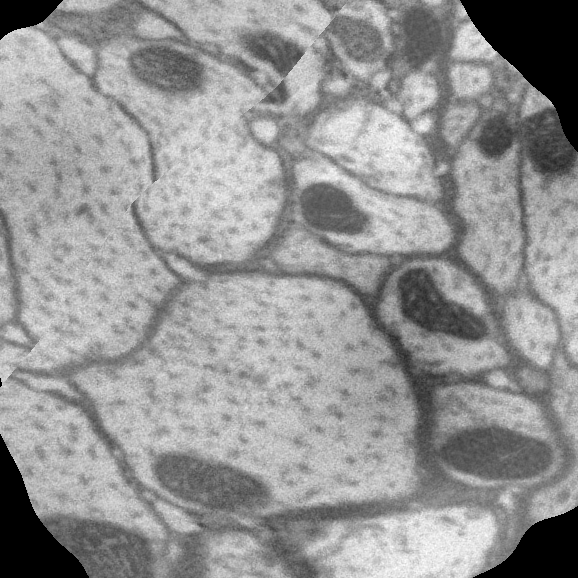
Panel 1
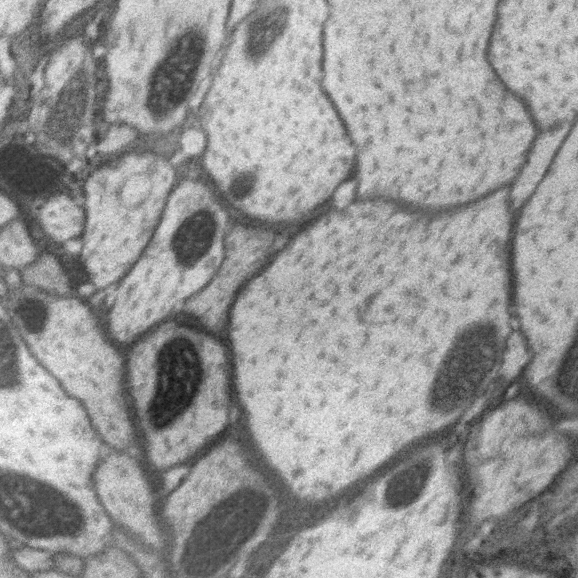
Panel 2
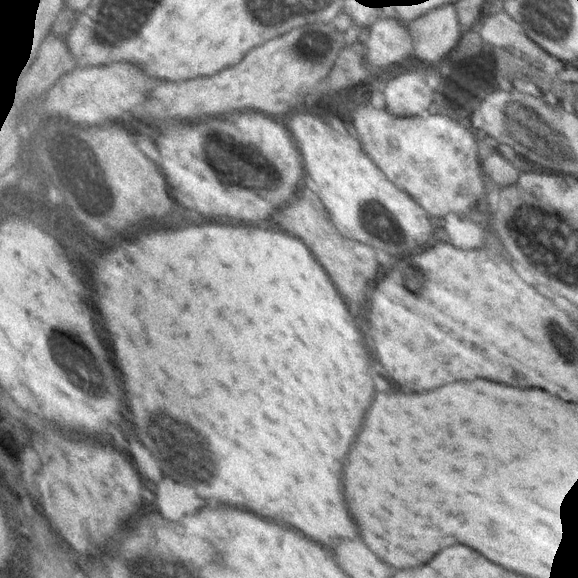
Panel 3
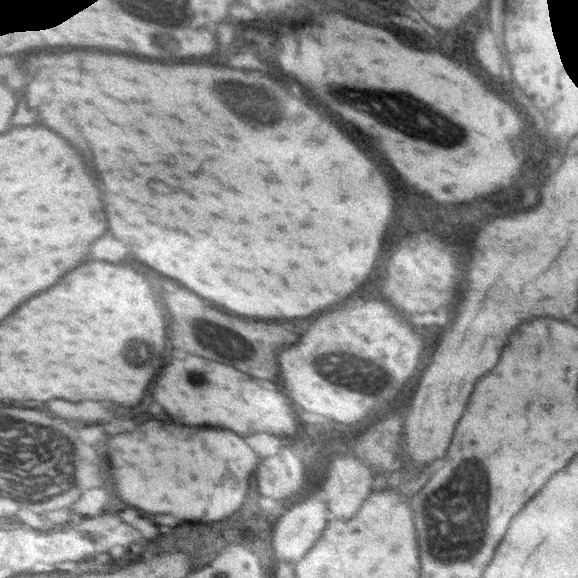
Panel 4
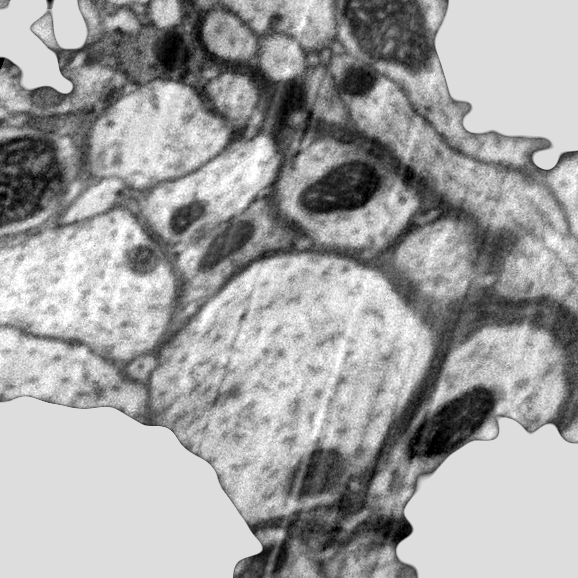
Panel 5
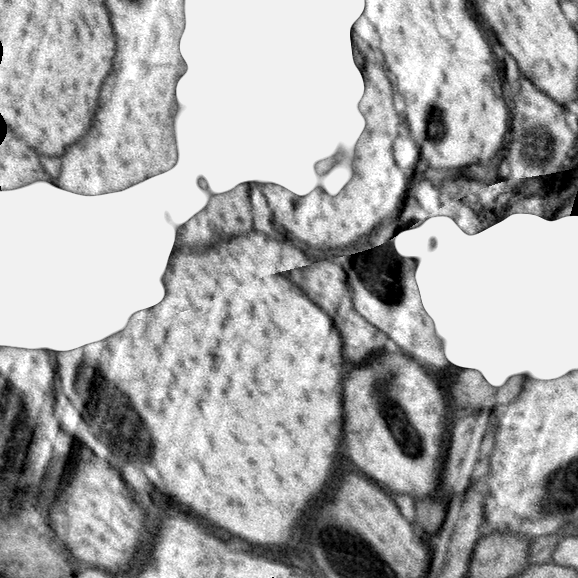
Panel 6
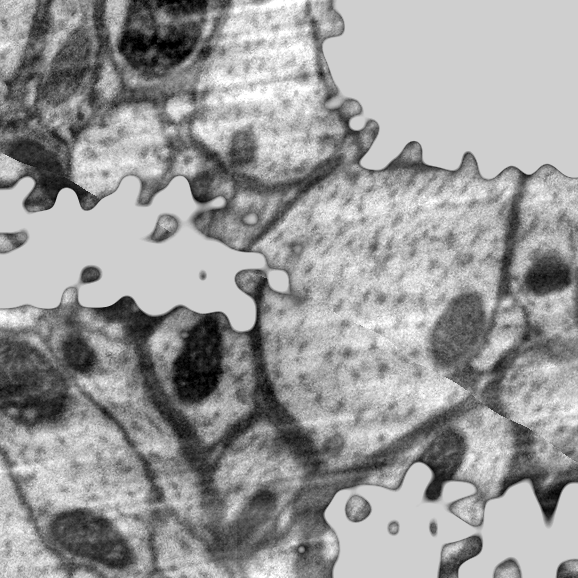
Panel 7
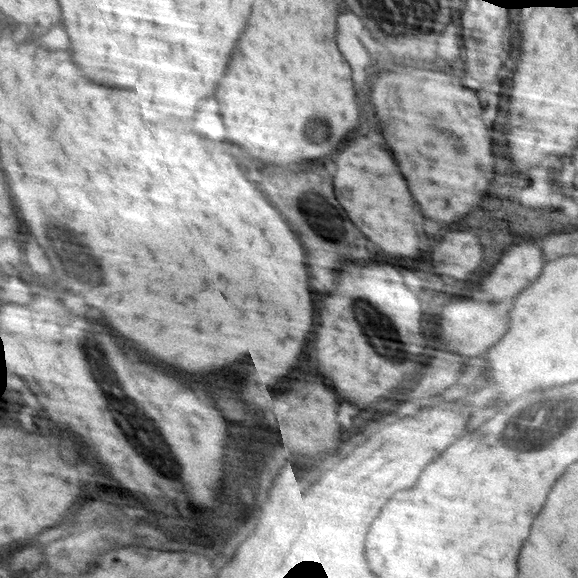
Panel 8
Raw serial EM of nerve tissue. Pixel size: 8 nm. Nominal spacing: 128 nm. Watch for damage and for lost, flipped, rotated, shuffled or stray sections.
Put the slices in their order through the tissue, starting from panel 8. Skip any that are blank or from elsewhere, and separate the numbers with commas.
8, 4, 5, 7, 3, 2, 1, 6

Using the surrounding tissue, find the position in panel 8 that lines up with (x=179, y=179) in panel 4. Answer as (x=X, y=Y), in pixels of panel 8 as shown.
(x=148, y=191)

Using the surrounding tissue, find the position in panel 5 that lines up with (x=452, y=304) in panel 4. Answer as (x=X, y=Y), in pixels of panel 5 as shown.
(x=443, y=235)

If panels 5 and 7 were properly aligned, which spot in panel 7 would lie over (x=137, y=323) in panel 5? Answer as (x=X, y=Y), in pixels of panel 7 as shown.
(x=309, y=131)

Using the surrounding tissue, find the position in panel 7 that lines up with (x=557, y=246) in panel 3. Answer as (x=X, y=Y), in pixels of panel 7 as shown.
(x=165, y=34)

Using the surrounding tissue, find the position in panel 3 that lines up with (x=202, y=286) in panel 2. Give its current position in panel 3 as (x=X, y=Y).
(x=314, y=206)

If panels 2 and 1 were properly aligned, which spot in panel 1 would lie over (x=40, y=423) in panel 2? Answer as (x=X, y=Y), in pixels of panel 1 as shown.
(x=555, y=251)

